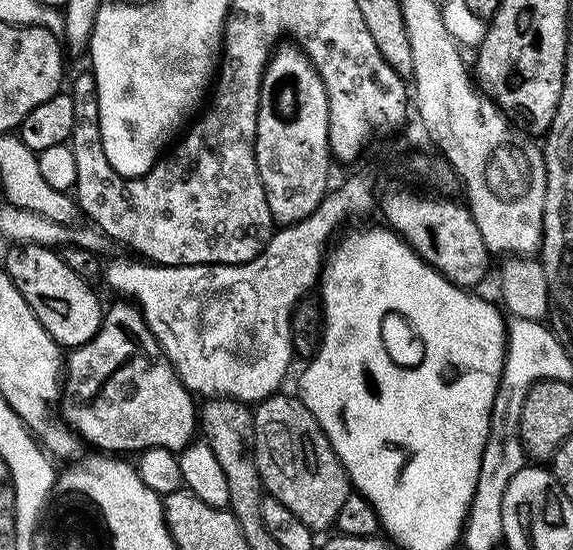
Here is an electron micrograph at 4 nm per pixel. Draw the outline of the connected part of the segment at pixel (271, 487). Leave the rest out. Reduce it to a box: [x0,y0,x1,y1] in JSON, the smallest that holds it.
[253,393,353,533]

